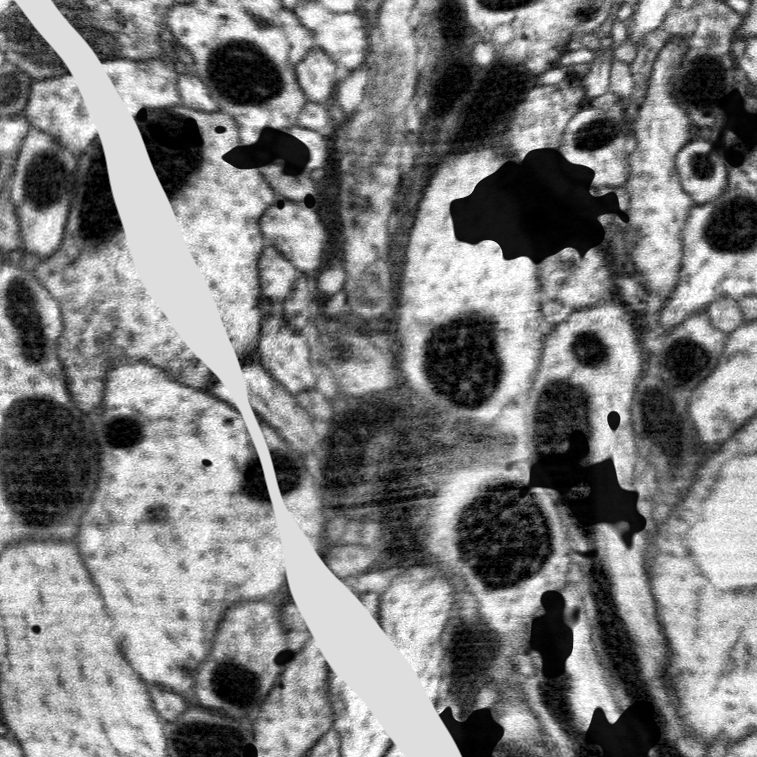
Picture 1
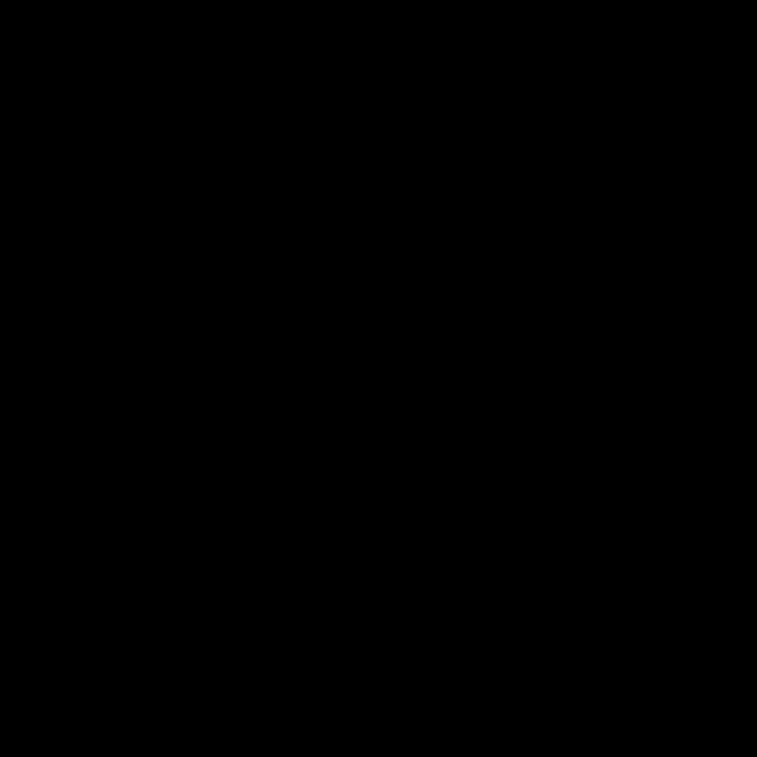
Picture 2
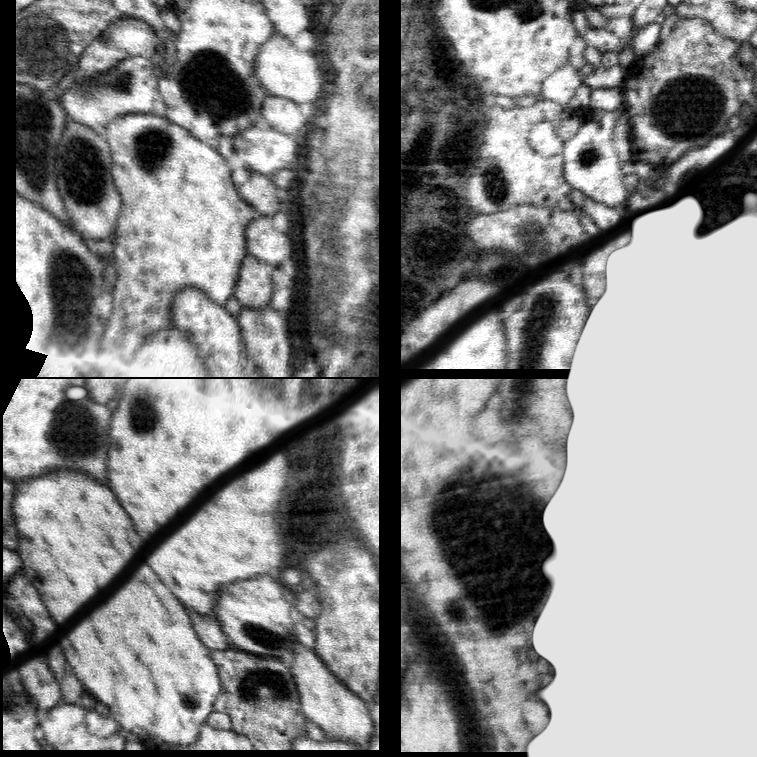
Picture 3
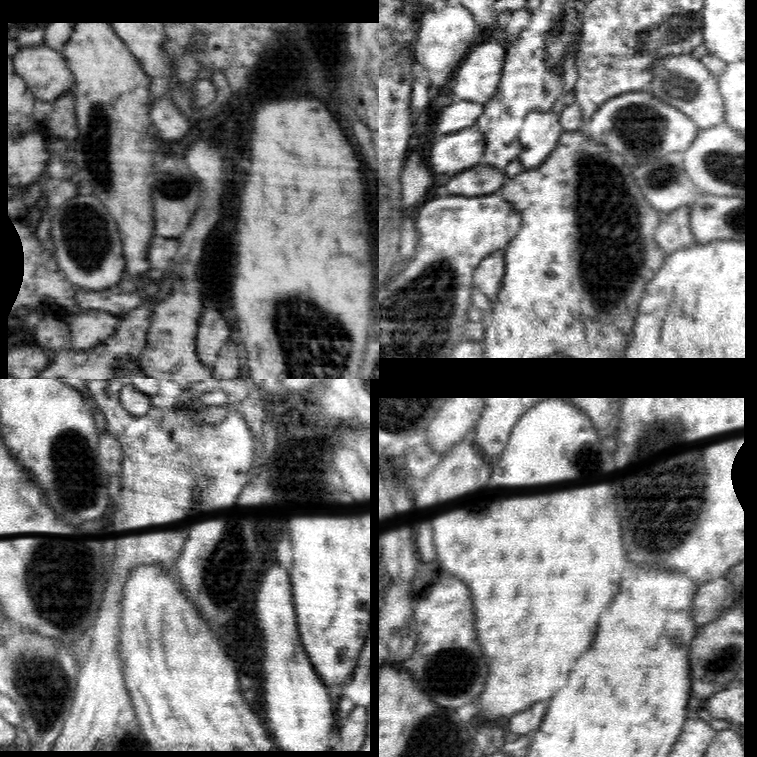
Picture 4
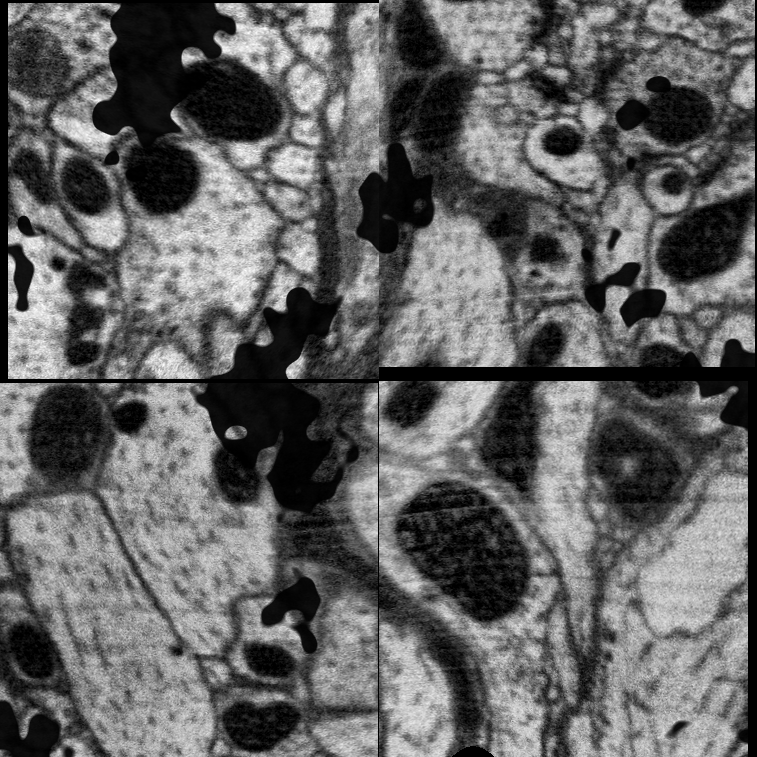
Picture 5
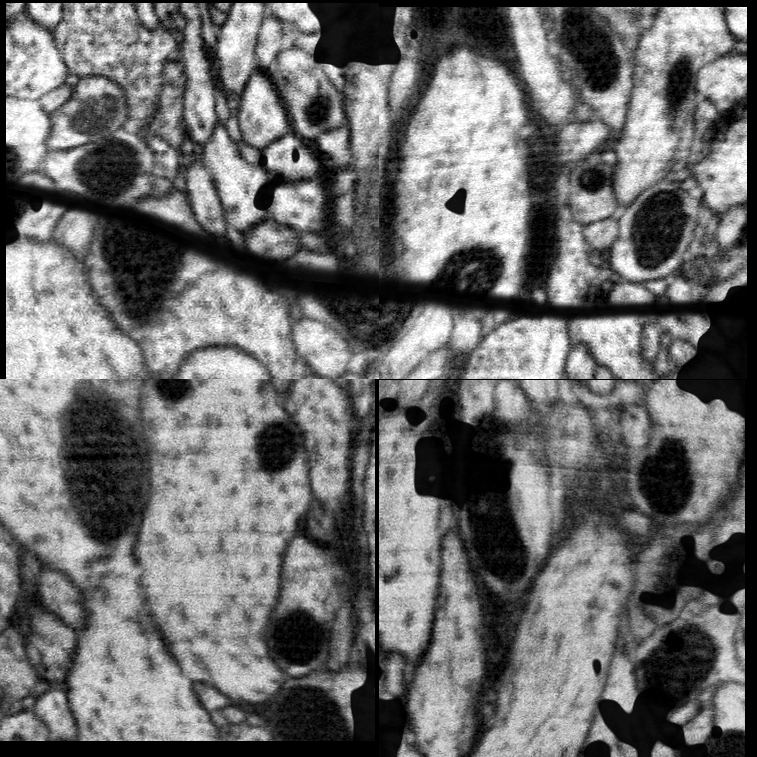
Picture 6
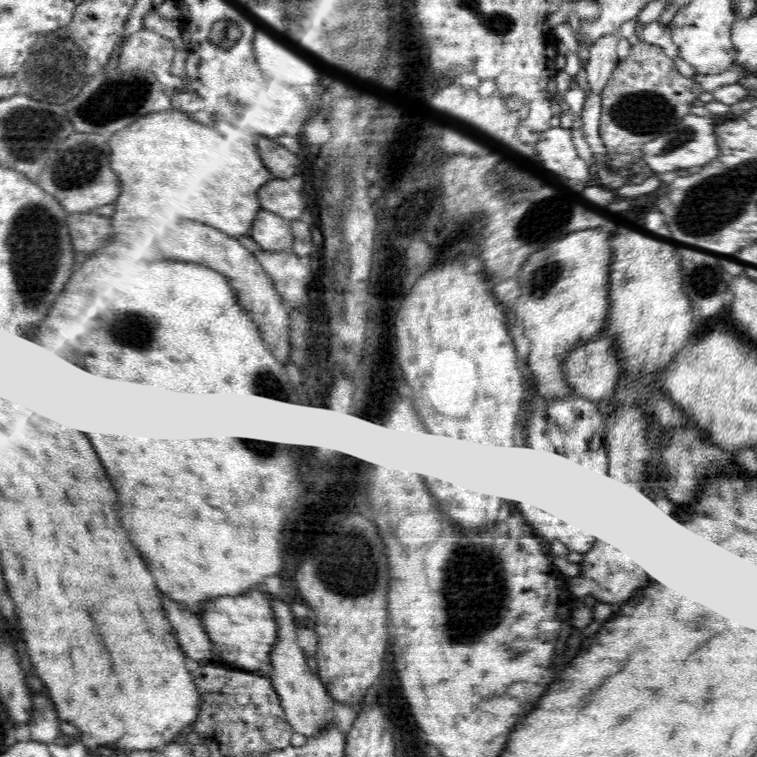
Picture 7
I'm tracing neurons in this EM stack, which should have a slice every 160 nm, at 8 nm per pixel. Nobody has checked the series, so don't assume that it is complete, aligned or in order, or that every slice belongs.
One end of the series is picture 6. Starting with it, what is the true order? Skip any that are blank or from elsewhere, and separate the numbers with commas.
6, 4, 1, 5, 3, 7

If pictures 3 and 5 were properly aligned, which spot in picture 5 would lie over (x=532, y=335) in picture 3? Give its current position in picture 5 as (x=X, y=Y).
(x=532, y=349)

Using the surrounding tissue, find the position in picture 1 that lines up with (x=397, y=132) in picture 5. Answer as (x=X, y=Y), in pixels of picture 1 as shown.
(x=419, y=140)

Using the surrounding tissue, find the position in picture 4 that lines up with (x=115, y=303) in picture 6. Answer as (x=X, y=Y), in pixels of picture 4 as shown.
(x=630, y=320)

